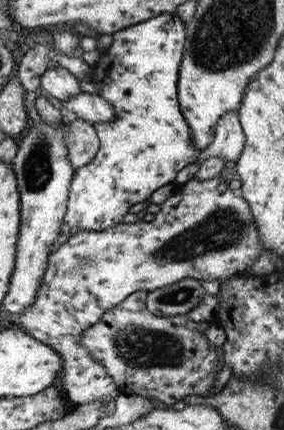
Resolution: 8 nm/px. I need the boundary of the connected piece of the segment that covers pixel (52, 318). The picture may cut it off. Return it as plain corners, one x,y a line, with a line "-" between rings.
216,175
207,180
196,180
194,177
183,184
179,184
177,189
173,190
172,194
166,198
161,204
159,204
159,212
153,215
153,219
150,222
144,222
139,219
134,223
117,223
111,228
103,229
101,232
85,232
79,231
76,234
69,236
57,249
53,250
48,254
46,266
44,267
44,273
42,274
39,289
35,300
32,305
25,307
18,315
19,325
23,331
26,331
36,341
49,345
61,359
61,370
56,379
55,385
61,387
66,393
67,398
76,402
78,405
85,404
86,402
93,402
100,398
114,398
118,395
118,388
115,386
113,379
105,372
104,366
93,360
93,357
89,355
89,351
83,348
80,344
81,333
91,325
94,325
100,316
108,311
112,306
118,305
125,297
128,297
131,293
144,290
145,292
152,291
153,289
176,283
181,279
197,279
204,281
214,281
222,279
223,277
236,277
243,273
249,266
254,263
254,260
264,251
263,245
261,244
257,227
255,226
253,215
251,214
250,208
246,203
246,200
242,196
236,196
232,190
228,188
228,184
222,181
220,176

